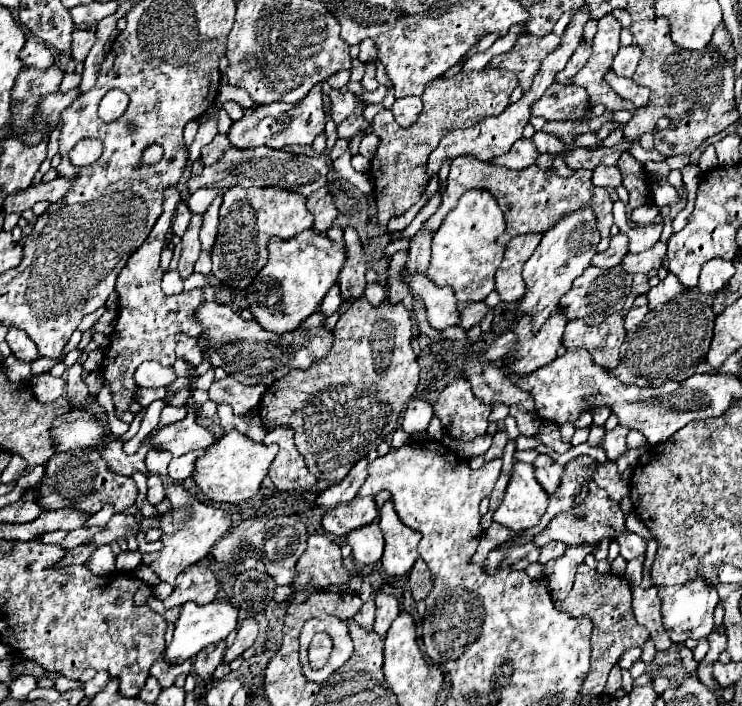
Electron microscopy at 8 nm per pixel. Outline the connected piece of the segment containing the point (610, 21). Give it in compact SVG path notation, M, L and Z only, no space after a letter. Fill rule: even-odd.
M609 13L599 19L599 27L593 37L593 55L585 63L585 67L573 77L573 83L587 91L589 95L587 105L593 107L601 103L613 111L627 109L633 113L635 111L633 103L629 103L629 99L621 99L621 95L617 95L605 83L605 77L603 77L611 69L613 57L619 51L619 31L621 31L621 23L615 15Z

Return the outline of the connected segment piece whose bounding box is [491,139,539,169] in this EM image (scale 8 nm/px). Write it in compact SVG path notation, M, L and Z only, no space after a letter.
M519 139L505 157L495 157L491 159L491 163L497 163L501 167L509 167L509 169L523 169L529 163L535 163L539 151L535 149L533 143L529 143L527 139Z

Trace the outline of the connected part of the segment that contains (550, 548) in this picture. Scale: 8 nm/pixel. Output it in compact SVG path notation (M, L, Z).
M551 541L551 543L547 543L545 547L541 547L539 563L541 563L541 565L545 565L545 563L547 563L547 561L551 561L551 559L559 559L559 555L561 555L561 553L565 553L565 549L567 549L567 545L565 545L565 543L559 543L559 541Z

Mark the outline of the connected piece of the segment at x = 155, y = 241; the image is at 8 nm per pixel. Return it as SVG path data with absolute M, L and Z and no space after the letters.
M175 187L165 191L161 217L157 219L145 243L135 251L133 257L129 257L129 263L121 269L117 277L115 289L119 293L119 315L117 315L117 323L113 331L113 341L109 349L105 351L107 355L103 357L103 385L111 389L115 415L125 413L131 407L131 403L137 401L139 385L135 383L133 373L143 361L157 359L161 365L173 365L177 359L175 337L179 333L187 337L197 337L201 333L201 323L197 323L193 315L197 313L197 307L205 303L203 289L181 291L177 297L169 297L161 291L163 269L159 267L159 255L165 245L165 235L171 229L177 203L179 203L179 191Z

